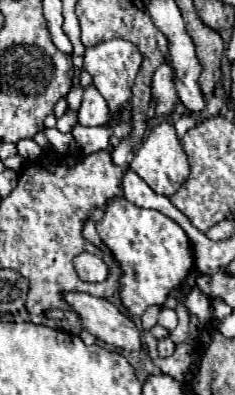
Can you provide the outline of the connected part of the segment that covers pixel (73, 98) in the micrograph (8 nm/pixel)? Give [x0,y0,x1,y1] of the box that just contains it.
[65,85,83,111]

